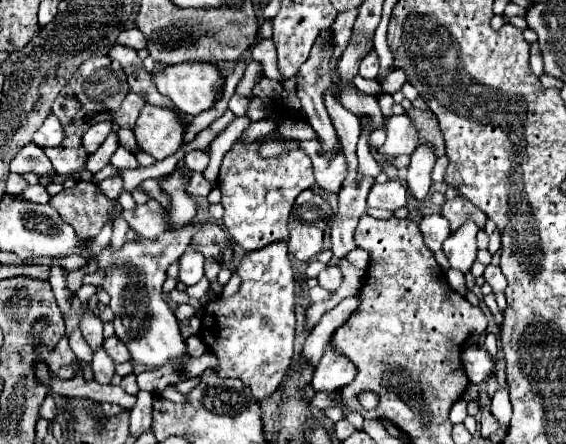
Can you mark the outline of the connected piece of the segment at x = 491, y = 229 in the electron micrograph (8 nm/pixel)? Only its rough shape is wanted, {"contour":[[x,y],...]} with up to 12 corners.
{"contour":[[487,221],[485,233],[489,235],[489,253],[501,247],[501,231]]}

